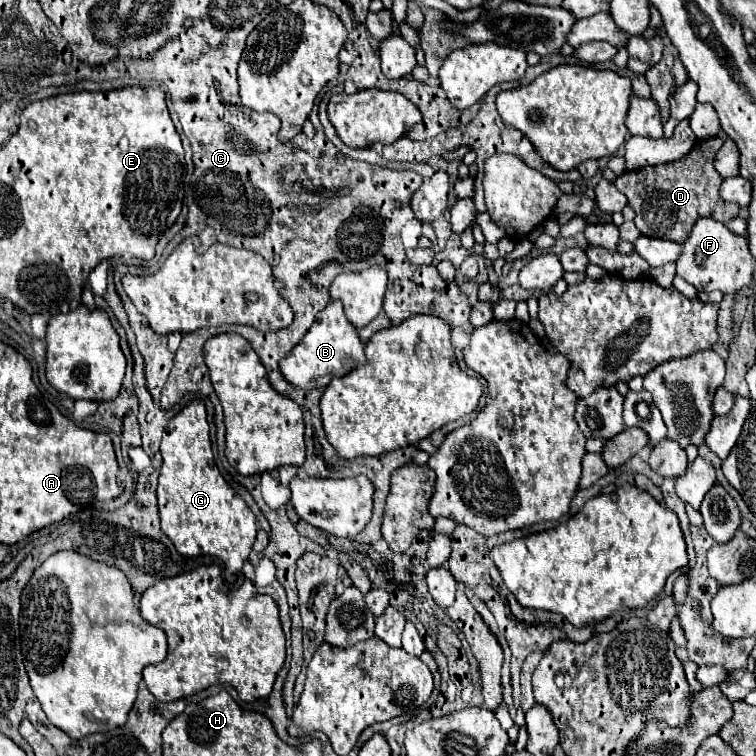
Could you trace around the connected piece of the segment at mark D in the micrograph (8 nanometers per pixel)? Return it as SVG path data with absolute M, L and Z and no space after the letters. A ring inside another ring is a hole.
M720 137L696 141L692 151L680 161L628 171L614 181L618 191L626 195L628 205L634 209L636 213L634 223L642 235L684 243L696 219L712 217L720 223L726 223L738 215L740 207L736 203L722 201L722 197L718 195L722 177L714 169L712 161L720 147L722 147Z

